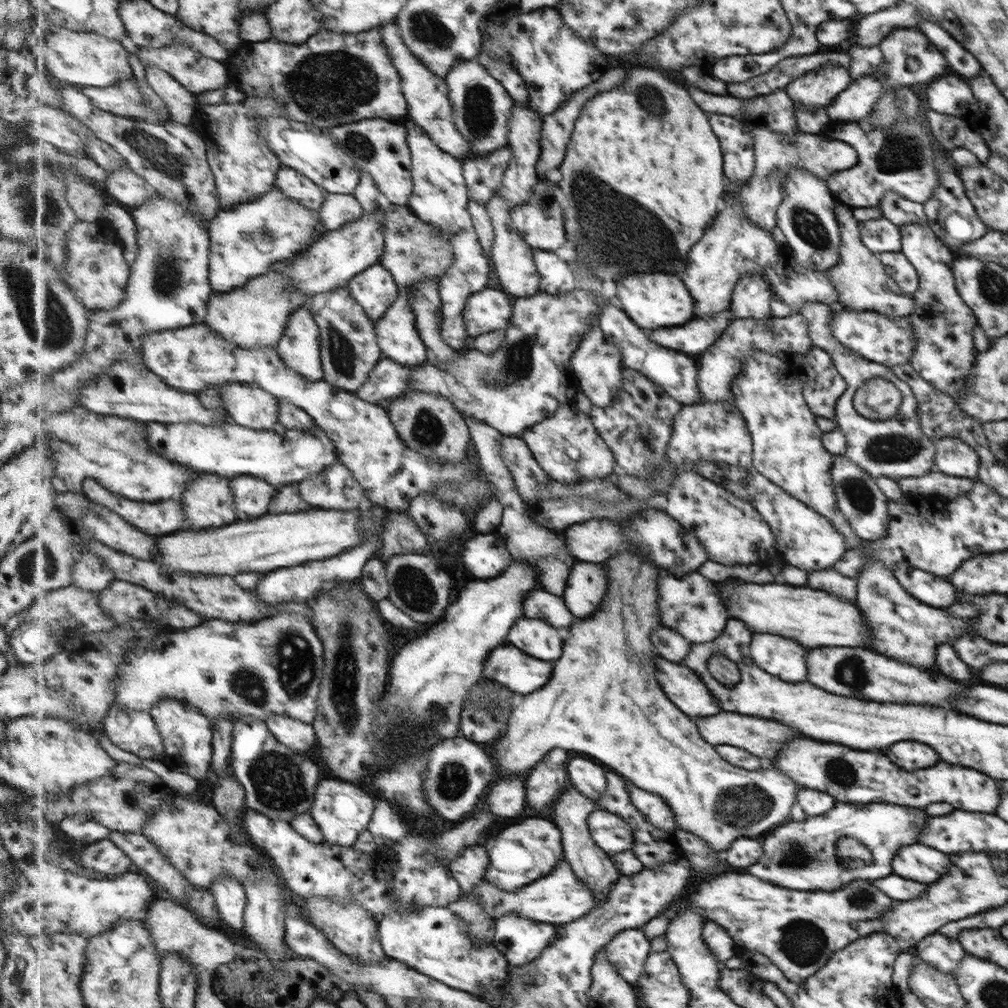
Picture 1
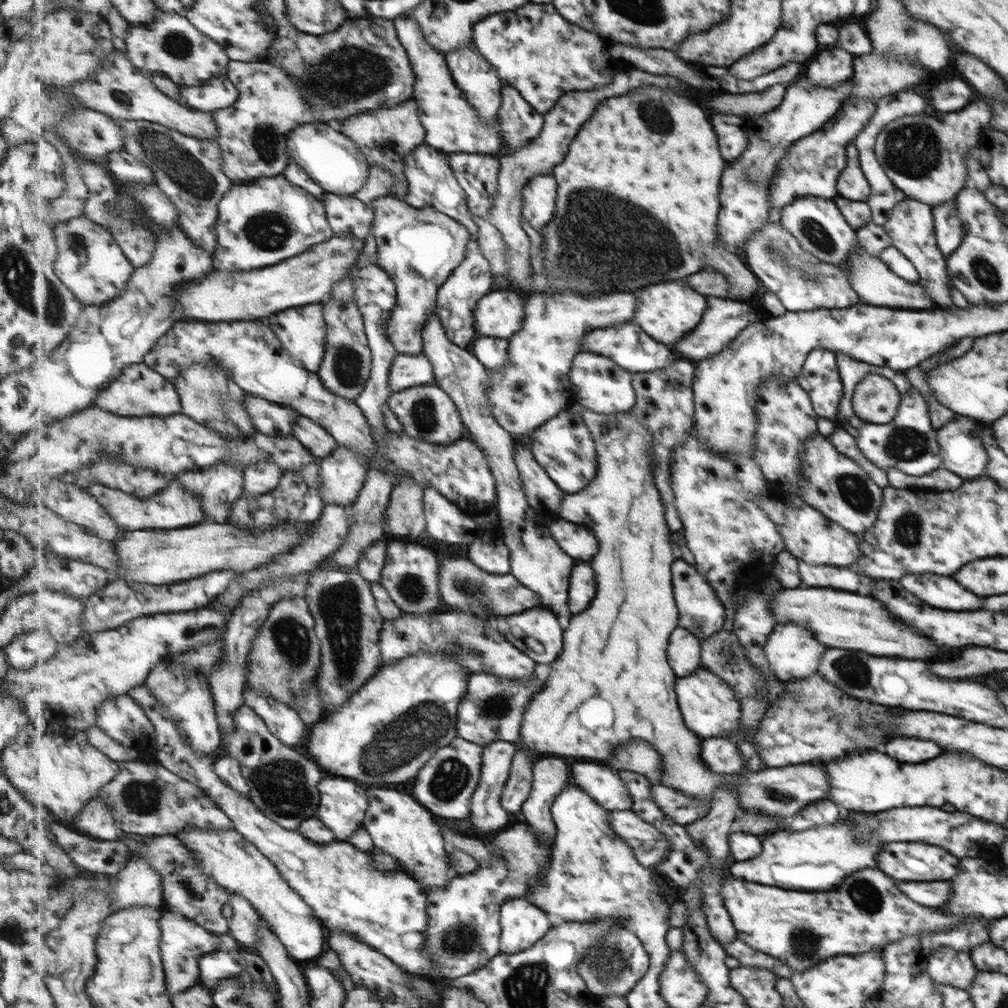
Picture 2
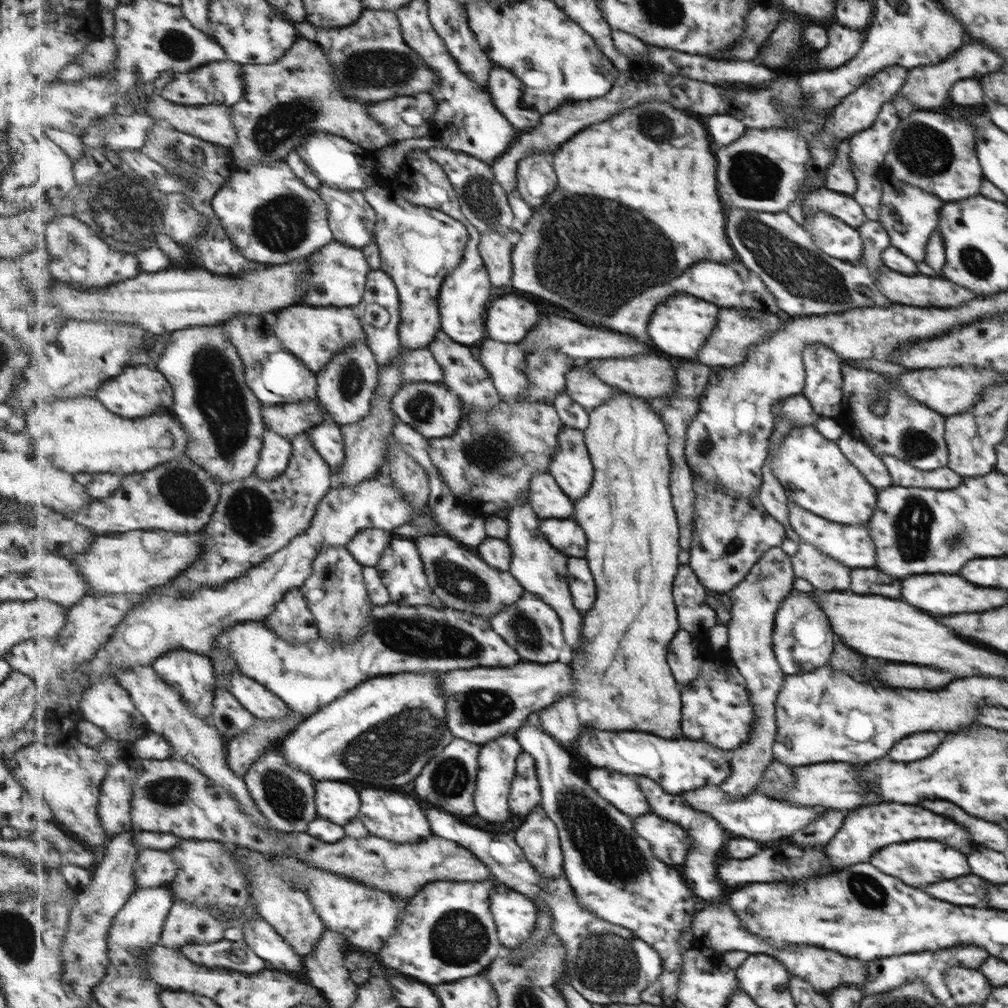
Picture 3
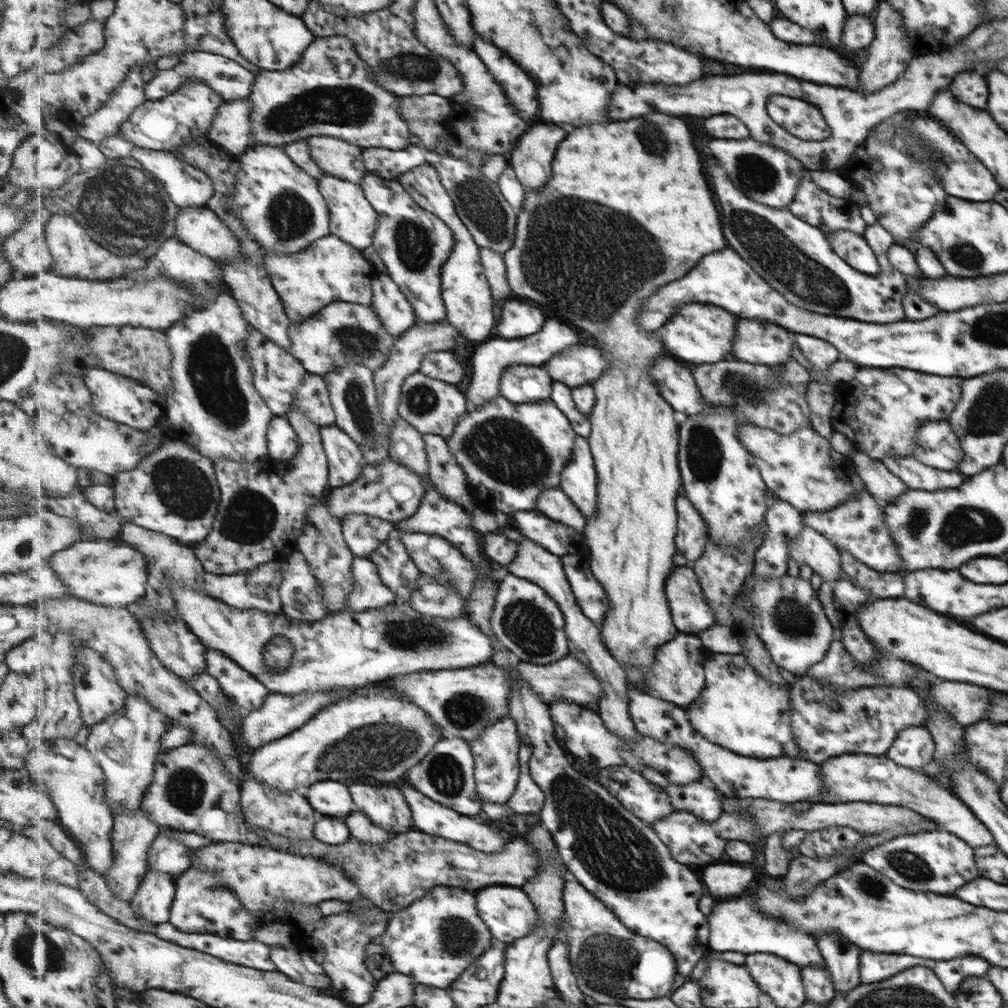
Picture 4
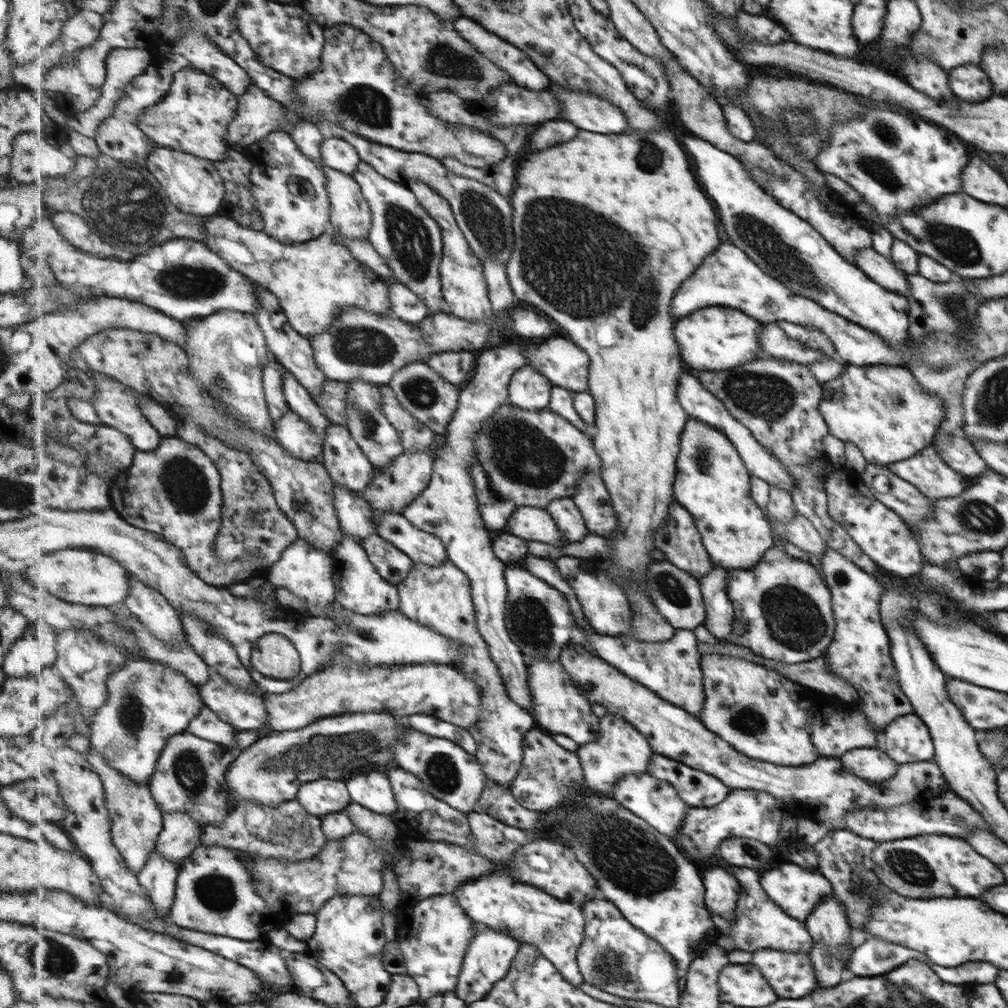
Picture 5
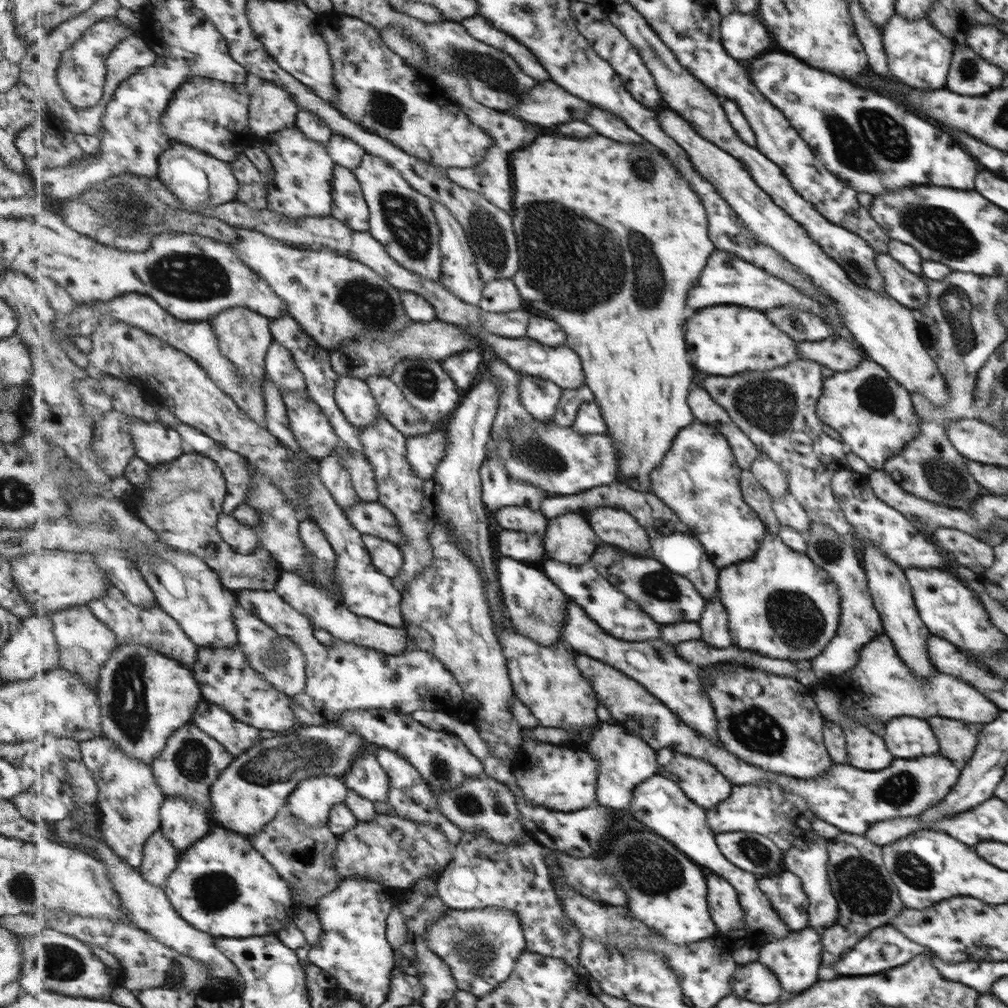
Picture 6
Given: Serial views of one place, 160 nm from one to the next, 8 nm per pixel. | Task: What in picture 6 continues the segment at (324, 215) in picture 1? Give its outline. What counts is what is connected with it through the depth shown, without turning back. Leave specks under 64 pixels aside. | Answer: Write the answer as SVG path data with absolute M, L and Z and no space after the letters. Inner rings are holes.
M335 167L333 215L353 230L370 230L370 206L366 201L358 175L350 168Z

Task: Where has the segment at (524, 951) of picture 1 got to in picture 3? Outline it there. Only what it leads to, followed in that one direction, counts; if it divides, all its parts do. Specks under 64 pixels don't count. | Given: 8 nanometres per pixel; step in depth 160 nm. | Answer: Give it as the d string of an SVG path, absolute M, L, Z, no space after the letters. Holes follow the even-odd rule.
M500 883L491 893L491 912L494 914L498 935L506 948L521 946L538 927L538 907L526 894Z

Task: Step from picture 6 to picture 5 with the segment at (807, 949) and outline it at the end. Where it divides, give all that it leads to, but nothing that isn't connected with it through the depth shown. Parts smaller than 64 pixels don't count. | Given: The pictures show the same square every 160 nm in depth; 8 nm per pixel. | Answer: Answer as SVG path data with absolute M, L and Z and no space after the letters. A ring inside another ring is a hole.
M761 948L751 952L750 963L759 966L779 999L801 998L819 988L809 960L807 952Z

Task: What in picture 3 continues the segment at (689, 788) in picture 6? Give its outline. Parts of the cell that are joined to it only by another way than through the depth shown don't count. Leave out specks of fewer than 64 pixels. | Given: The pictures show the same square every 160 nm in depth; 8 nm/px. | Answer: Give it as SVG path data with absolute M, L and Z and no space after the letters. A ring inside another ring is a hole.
M639 775L636 778L639 782L639 787L641 787L641 790L645 793L649 801L652 812L661 818L682 826L690 834L690 839L695 840L691 852L687 854L686 861L680 866L682 874L685 875L691 890L694 890L694 893L697 894L698 900L709 903L721 902L721 898L725 896L725 892L721 890L723 886L717 880L717 872L715 872L717 866L713 863L713 858L715 858L715 852L721 848L721 844L724 844L723 838L721 838L723 827L708 814L699 812L696 808L692 808L692 806L686 804L686 800L680 794L667 792L650 777Z

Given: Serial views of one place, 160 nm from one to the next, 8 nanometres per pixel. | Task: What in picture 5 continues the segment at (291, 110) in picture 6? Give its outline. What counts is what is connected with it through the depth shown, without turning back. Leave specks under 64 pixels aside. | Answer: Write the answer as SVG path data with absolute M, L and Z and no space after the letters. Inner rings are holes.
M253 82L238 102L237 117L229 124L227 143L235 152L249 147L277 131L285 117L285 105Z

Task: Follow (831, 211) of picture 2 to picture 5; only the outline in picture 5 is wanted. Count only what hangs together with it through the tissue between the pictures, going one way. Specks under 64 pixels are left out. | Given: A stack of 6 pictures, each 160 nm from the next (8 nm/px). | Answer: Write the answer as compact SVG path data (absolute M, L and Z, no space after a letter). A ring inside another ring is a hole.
M872 248L860 250L853 265L878 283L879 286L902 295L903 298L909 298L907 297L909 286L905 277L897 272L891 260L886 260L874 252Z

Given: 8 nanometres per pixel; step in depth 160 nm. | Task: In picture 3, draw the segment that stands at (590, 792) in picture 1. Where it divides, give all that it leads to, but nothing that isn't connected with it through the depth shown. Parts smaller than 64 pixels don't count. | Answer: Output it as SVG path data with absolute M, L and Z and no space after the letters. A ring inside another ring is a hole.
M595 768L587 774L591 786L613 806L619 807L631 817L649 815L652 812L645 793L639 787L636 776L629 776L608 769Z

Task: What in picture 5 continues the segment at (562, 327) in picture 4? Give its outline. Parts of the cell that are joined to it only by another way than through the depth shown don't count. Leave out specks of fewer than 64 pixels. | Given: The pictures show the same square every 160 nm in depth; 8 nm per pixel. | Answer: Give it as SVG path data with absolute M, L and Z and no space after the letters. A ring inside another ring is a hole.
M512 342L509 346L499 346L481 352L477 356L474 378L465 384L460 394L458 409L448 426L448 444L434 449L434 473L430 485L407 507L404 516L419 530L438 535L447 547L450 560L471 579L472 594L478 627L490 646L491 658L498 663L510 697L525 711L532 712L533 697L529 686L530 670L522 647L510 634L506 625L508 584L504 562L493 552L491 532L482 516L482 505L474 485L473 466L477 464L476 442L484 422L495 416L501 405L509 403L510 382L514 374L528 366L526 346Z

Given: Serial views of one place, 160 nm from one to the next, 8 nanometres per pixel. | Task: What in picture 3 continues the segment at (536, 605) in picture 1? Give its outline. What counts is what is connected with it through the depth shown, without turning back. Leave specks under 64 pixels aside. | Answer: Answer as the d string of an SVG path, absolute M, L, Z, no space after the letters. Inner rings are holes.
M431 534L417 537L416 542L434 596L441 599L446 607L490 618L505 607L519 602L526 591L510 570L497 570L489 566L475 549L465 546L457 539L443 534Z

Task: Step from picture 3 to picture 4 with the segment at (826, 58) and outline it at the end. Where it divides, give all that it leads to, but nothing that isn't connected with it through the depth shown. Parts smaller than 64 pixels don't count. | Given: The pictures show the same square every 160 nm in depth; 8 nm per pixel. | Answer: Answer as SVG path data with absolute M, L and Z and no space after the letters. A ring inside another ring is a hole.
M873 13L863 16L847 16L841 46L836 49L841 55L849 50L866 49L874 40Z

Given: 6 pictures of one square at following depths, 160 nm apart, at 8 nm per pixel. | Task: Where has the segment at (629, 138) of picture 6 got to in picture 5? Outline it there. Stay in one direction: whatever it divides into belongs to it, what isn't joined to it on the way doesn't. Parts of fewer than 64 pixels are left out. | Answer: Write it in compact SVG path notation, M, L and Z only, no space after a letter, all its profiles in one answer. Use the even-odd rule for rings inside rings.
M559 83L551 84L549 88L555 90L555 96L561 100L563 120L573 122L577 128L599 134L621 134L629 128L625 112L609 100L597 94L567 90Z

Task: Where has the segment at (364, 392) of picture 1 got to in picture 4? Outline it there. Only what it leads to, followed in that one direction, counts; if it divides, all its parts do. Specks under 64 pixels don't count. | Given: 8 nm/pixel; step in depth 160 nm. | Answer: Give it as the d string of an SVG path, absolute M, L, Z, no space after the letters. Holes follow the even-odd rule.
M451 351L428 352L422 360L419 372L427 377L457 385L467 384L470 377L470 366L461 363Z

